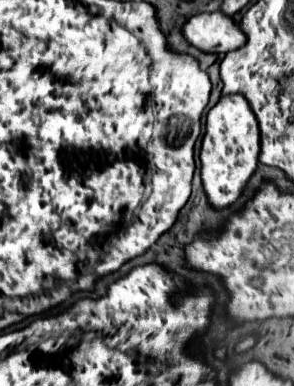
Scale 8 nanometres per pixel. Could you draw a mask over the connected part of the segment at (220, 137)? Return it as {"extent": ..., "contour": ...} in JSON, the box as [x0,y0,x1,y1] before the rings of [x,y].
{"extent":[200,93,260,207],"contour":[[[240,93],[224,95],[206,115],[206,135],[202,139],[202,151],[200,151],[202,183],[208,201],[214,207],[228,207],[240,197],[246,181],[256,171],[258,153],[260,153],[260,129],[250,103]]]}

